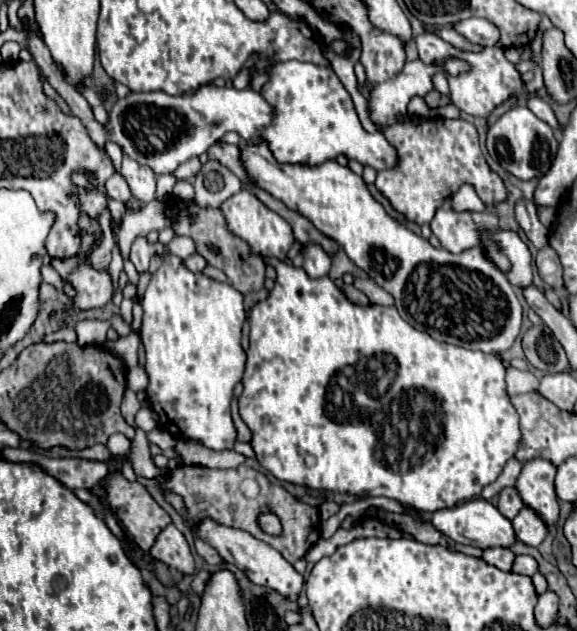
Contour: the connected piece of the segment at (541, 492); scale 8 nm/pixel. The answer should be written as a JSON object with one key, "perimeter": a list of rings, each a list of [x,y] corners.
{"perimeter":[[[534,458],[522,466],[522,472],[514,484],[524,506],[532,506],[546,526],[558,522],[558,498],[554,494],[556,468],[542,458]]]}

